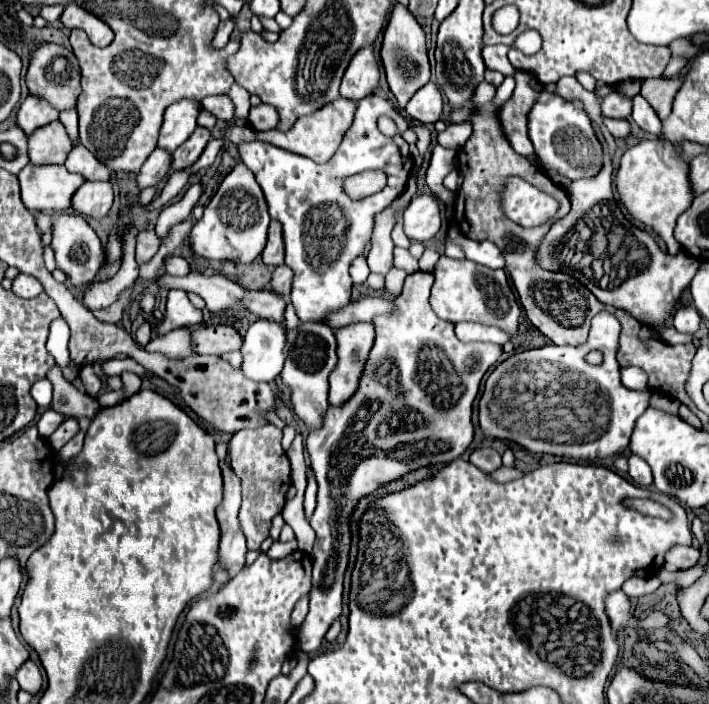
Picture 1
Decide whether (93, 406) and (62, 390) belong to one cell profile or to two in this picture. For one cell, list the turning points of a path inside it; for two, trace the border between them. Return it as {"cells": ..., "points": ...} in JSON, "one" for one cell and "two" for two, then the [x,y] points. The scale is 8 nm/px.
{"cells":"one","points":[[78,399]]}

